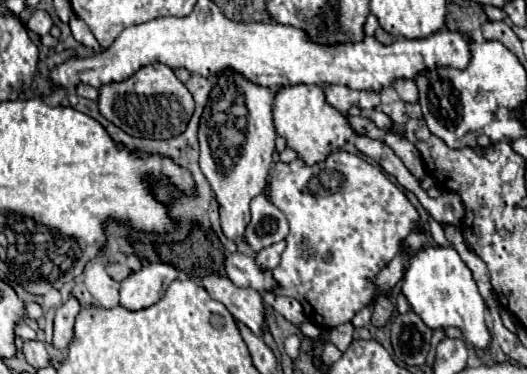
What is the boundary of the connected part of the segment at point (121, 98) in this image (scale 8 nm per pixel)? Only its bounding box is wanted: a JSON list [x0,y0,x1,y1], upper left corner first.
[98,63,194,139]

